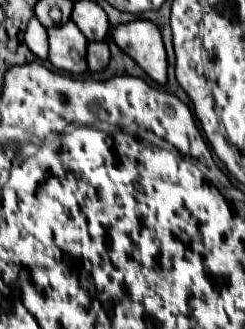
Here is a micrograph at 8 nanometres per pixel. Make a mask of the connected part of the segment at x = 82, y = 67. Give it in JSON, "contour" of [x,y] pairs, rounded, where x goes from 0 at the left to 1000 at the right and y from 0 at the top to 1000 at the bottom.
{"contour":[[[282,61],[257,79],[216,79],[192,97],[208,195],[290,225],[355,219],[355,122],[306,67]]]}

